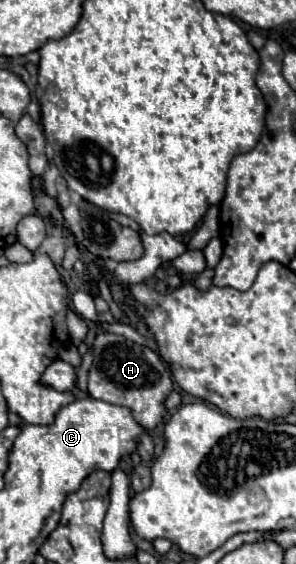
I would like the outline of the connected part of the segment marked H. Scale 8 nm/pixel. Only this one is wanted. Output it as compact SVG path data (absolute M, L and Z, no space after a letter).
M99 333L93 343L93 367L89 369L89 395L93 399L101 399L113 405L123 405L129 407L135 415L135 419L145 427L145 429L155 429L163 423L163 417L167 415L165 401L169 393L173 391L173 381L167 365L155 351L149 347L135 345L133 341L127 341L121 335L113 333Z

